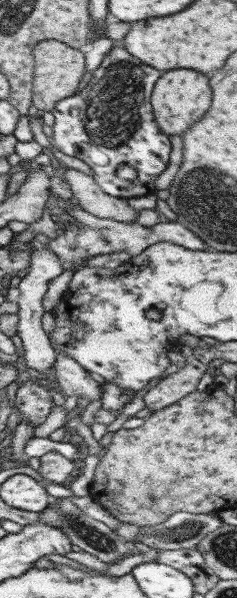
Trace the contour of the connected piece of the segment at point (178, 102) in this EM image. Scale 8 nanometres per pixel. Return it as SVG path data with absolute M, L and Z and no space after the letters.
M184 68L162 71L154 82L149 97L153 119L158 129L168 137L174 134L180 136L184 129L198 121L210 107L210 95L212 93L208 87L208 79L202 73Z

